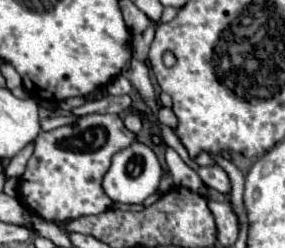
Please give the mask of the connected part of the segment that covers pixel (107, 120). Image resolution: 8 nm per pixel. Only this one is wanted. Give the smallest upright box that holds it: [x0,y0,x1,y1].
[18,114,136,222]

